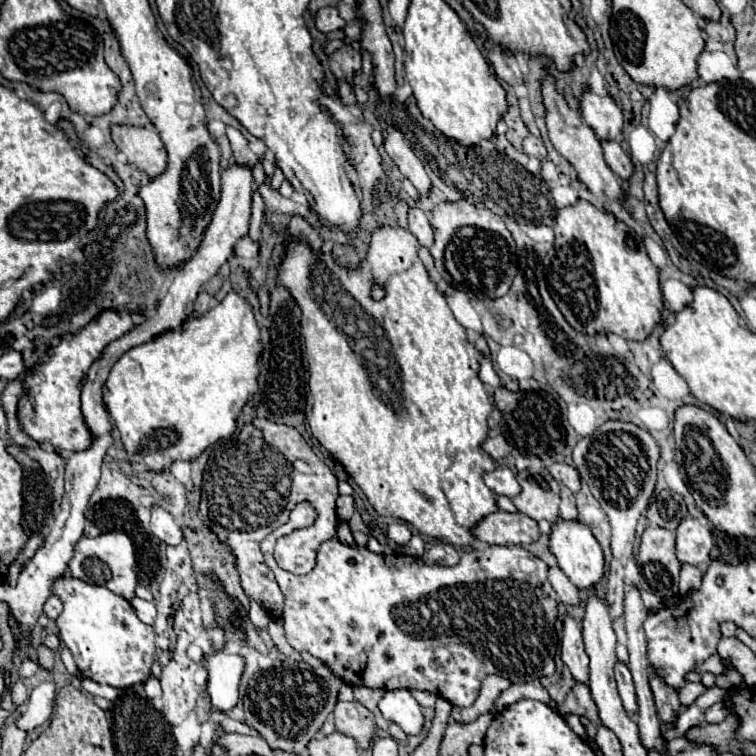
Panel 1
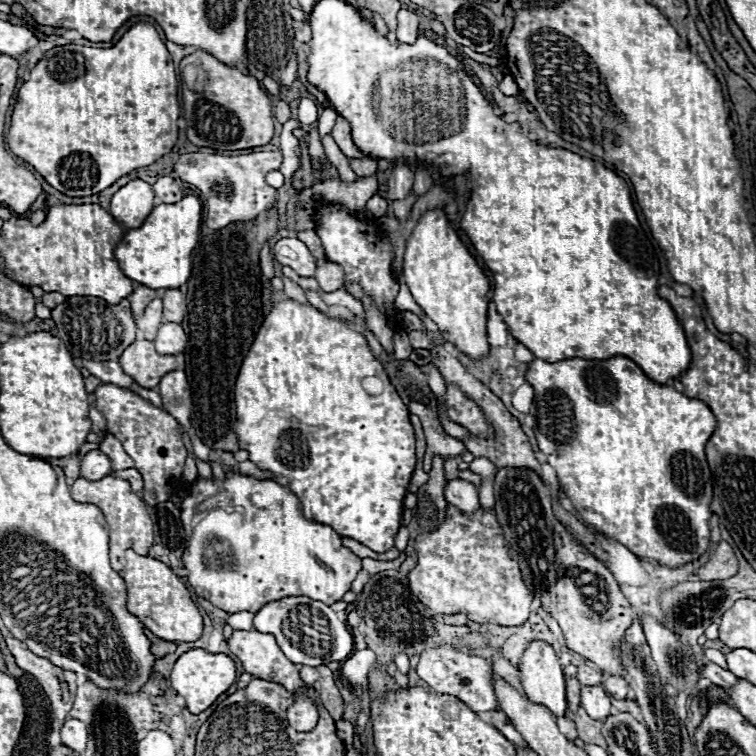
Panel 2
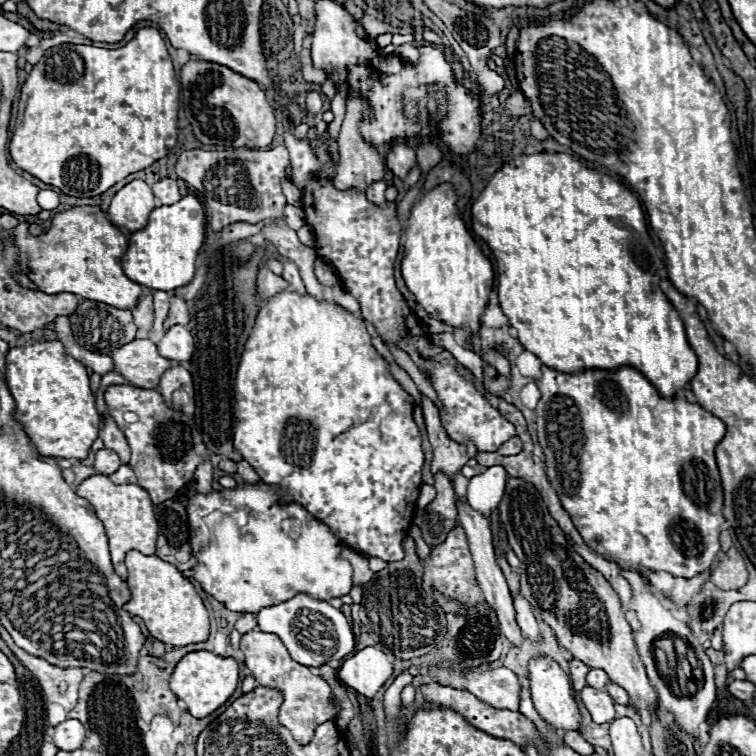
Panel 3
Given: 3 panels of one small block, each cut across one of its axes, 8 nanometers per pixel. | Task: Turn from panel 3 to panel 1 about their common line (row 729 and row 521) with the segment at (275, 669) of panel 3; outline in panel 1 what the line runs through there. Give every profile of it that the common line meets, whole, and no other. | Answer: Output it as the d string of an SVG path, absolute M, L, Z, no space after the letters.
M300 502L298 506L294 506L294 510L290 512L290 518L286 524L282 524L280 528L298 528L302 526L302 520L316 520L316 512L312 510L314 506L310 506L308 502Z

